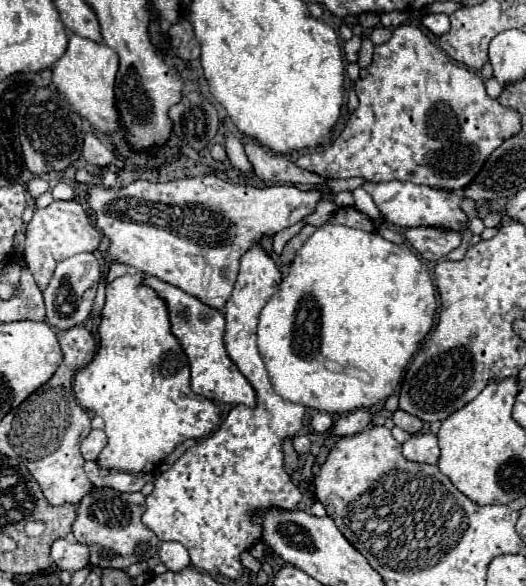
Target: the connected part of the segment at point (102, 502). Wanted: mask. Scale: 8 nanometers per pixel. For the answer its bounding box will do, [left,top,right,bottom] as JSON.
[73,488,159,570]

